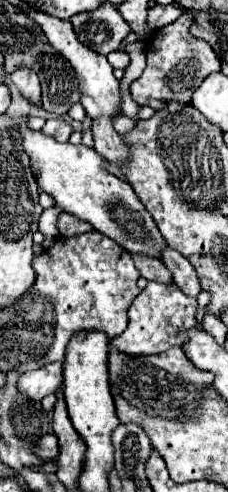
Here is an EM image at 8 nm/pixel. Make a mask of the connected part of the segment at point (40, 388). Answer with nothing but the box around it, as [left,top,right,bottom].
[17,363,63,401]

